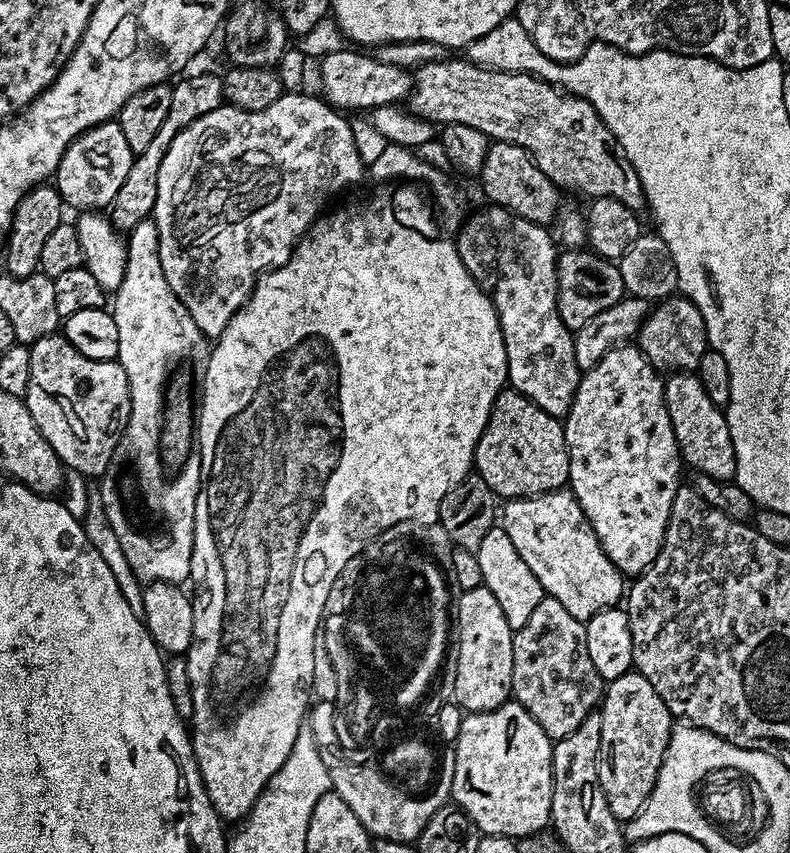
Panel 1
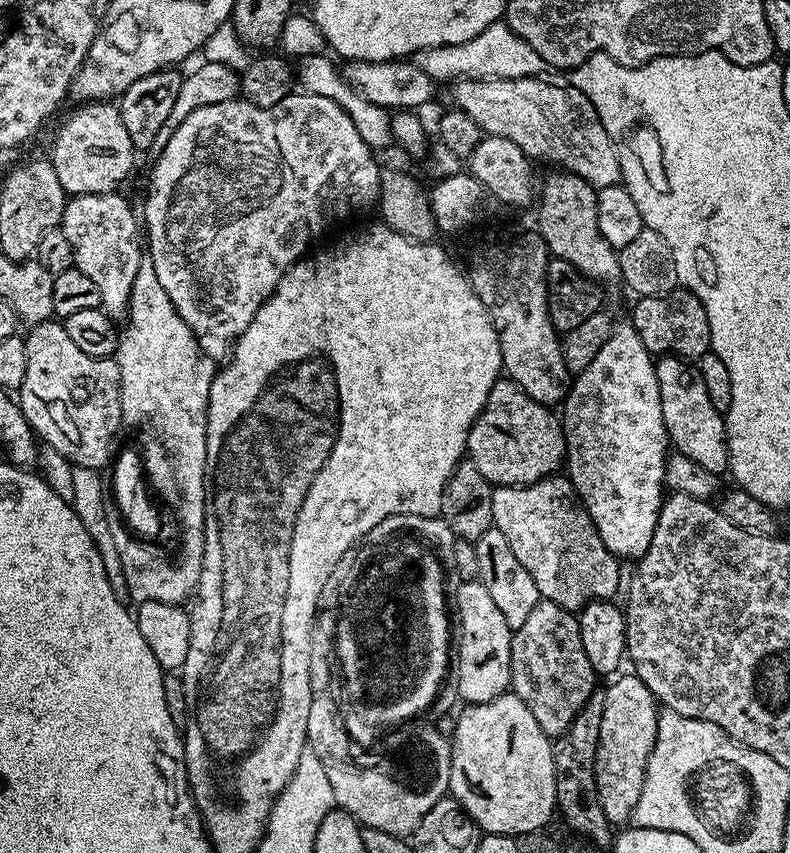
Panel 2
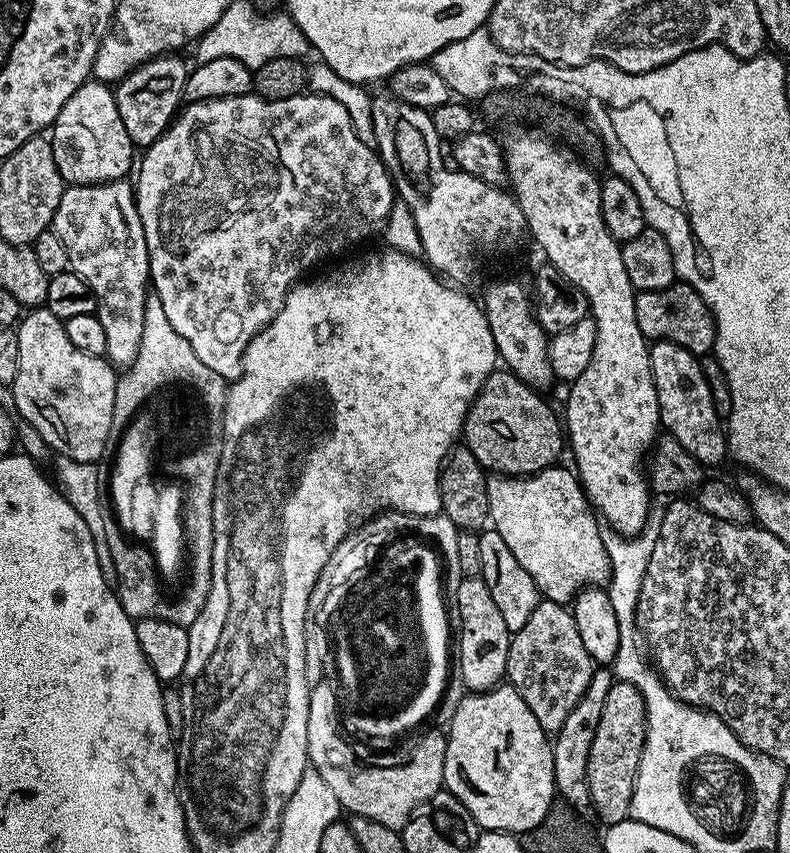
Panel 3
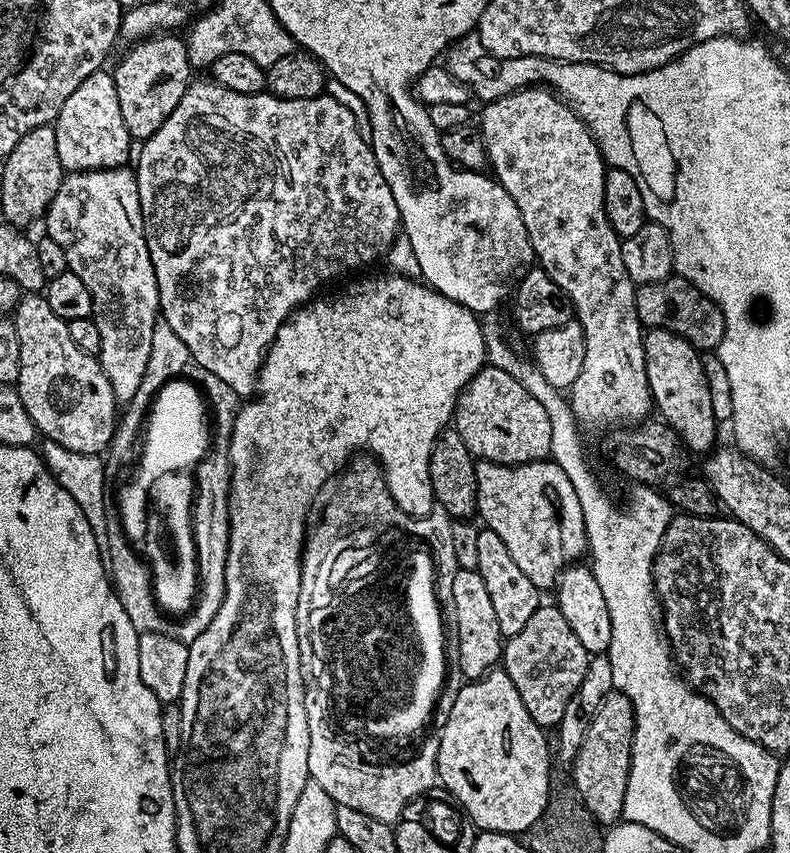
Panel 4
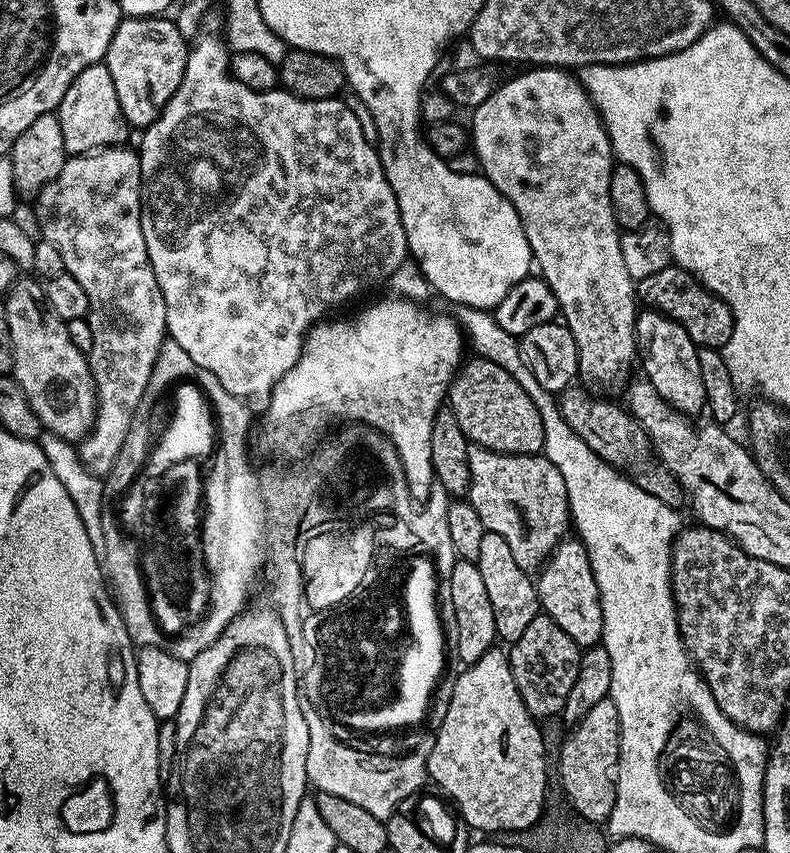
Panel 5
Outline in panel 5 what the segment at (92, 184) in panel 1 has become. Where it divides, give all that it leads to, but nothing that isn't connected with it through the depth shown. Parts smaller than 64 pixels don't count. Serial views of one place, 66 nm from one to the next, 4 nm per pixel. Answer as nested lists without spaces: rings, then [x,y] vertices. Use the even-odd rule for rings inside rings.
[[[103,62],[86,66],[86,70],[82,70],[82,74],[78,74],[74,82],[70,82],[70,90],[66,90],[62,98],[58,115],[64,151],[74,156],[82,156],[85,152],[94,152],[98,148],[123,145],[124,135],[130,132],[129,125],[124,122],[122,106],[118,106],[114,78],[110,78],[110,70]]]

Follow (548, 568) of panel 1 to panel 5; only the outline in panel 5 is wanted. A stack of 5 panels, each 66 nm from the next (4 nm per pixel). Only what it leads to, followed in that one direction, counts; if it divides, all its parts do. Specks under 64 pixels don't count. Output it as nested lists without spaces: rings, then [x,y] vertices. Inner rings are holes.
[[[469,447],[468,466],[470,468],[470,486],[466,493],[469,504],[478,510],[478,518],[482,518],[482,526],[486,532],[499,534],[513,552],[518,566],[532,574],[548,563],[548,557],[560,546],[570,532],[568,515],[568,491],[566,482],[562,482],[562,474],[558,474],[558,466],[554,466],[542,454],[502,454],[489,448]]]

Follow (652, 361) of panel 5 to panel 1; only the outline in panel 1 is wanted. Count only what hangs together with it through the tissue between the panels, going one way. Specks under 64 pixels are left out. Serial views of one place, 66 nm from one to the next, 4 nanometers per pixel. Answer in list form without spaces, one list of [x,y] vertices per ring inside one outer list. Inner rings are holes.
[[[674,372],[664,380],[664,401],[674,426],[680,459],[692,467],[693,473],[701,472],[715,480],[732,480],[736,475],[734,442],[730,438],[727,415],[702,390],[702,382],[690,372]]]

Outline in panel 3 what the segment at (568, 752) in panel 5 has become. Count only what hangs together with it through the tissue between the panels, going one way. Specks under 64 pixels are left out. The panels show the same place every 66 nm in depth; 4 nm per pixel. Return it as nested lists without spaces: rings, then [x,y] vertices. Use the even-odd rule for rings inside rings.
[[[613,683],[610,694],[606,694],[606,707],[602,709],[598,730],[594,730],[594,742],[590,746],[590,754],[588,755],[588,793],[592,799],[590,808],[591,811],[596,811],[597,818],[602,822],[601,825],[617,824],[629,819],[640,755],[644,749],[645,734],[646,706],[642,694],[633,684]]]

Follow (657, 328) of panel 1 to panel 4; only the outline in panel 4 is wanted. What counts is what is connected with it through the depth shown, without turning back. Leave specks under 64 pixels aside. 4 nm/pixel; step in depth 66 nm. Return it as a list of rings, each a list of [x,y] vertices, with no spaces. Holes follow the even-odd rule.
[[[673,274],[666,277],[662,282],[646,282],[639,285],[636,290],[636,309],[641,325],[645,329],[665,328],[690,342],[695,348],[700,349],[701,353],[708,354],[713,350],[719,349],[724,333],[724,319],[718,310],[718,306],[709,296],[704,296],[698,286],[691,284],[685,276]]]

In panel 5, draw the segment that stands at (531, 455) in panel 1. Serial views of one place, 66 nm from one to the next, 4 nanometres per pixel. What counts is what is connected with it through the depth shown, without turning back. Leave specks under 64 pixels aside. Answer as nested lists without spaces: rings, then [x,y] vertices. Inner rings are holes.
[[[465,359],[461,363],[459,372],[452,380],[452,385],[448,387],[446,397],[447,407],[452,409],[454,418],[458,418],[458,426],[462,426],[462,434],[466,434],[468,441],[475,447],[489,448],[502,454],[530,456],[539,453],[544,447],[544,427],[542,418],[538,415],[538,406],[530,402],[530,394],[526,394],[526,390],[522,390],[522,386],[518,386],[518,382],[514,382],[514,378],[506,374],[506,370],[502,370],[502,366],[489,360],[472,359]]]

